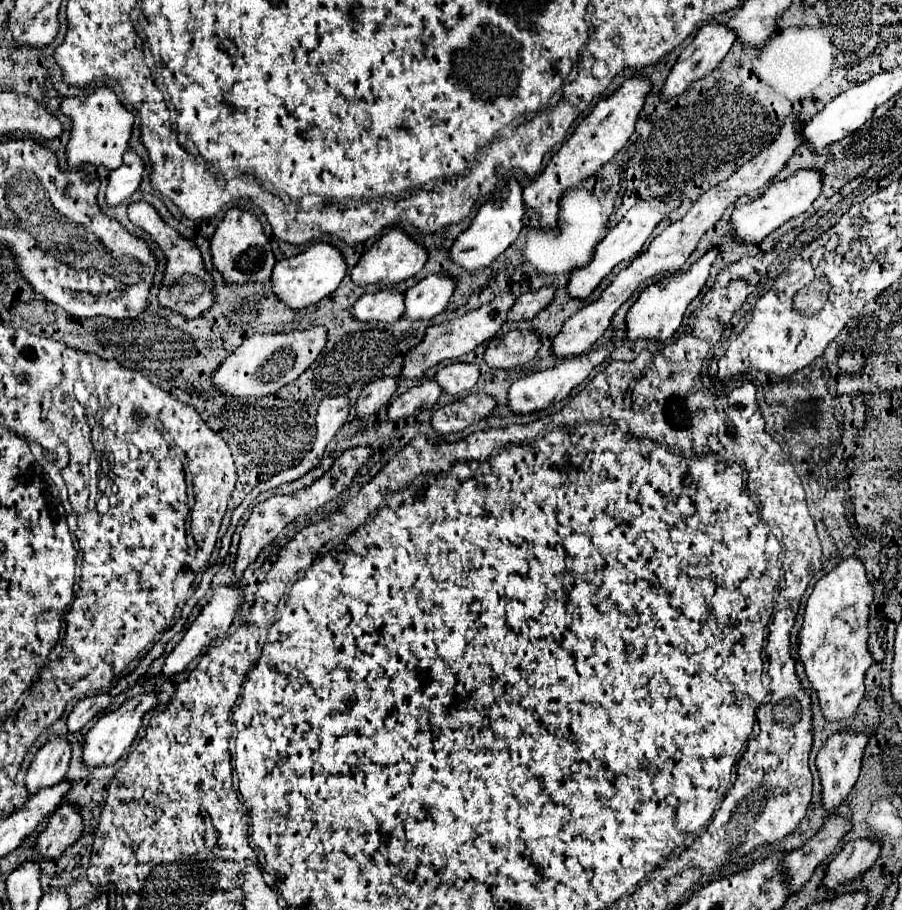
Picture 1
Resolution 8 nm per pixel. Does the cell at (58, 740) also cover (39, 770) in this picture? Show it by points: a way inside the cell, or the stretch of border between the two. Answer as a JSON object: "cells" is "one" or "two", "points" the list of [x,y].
{"cells":"one","points":[[45,755]]}

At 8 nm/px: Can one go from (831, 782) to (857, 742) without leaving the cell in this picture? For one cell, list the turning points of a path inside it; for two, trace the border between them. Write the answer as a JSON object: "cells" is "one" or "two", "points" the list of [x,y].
{"cells":"one","points":[[834,774]]}

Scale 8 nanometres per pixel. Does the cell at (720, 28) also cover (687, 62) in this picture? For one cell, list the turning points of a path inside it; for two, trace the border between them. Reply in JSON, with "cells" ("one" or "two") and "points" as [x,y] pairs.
{"cells":"one","points":[[705,51]]}

